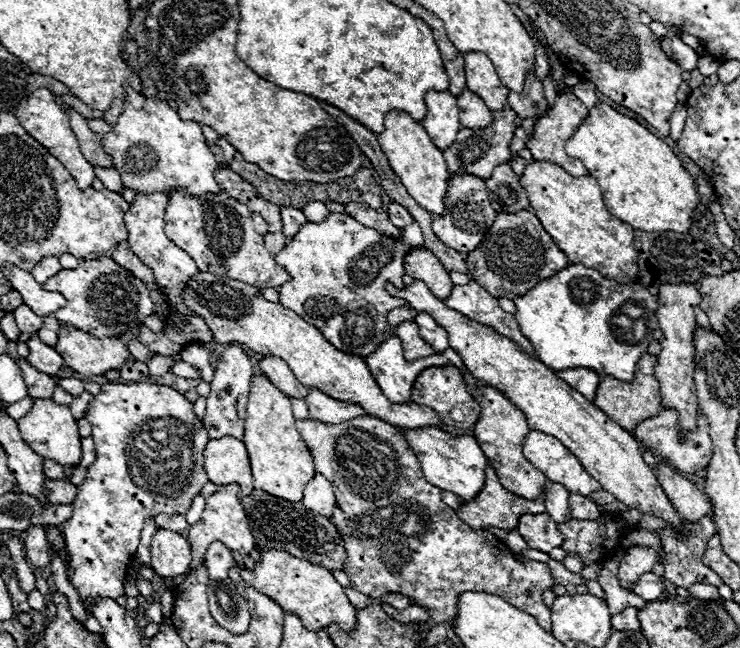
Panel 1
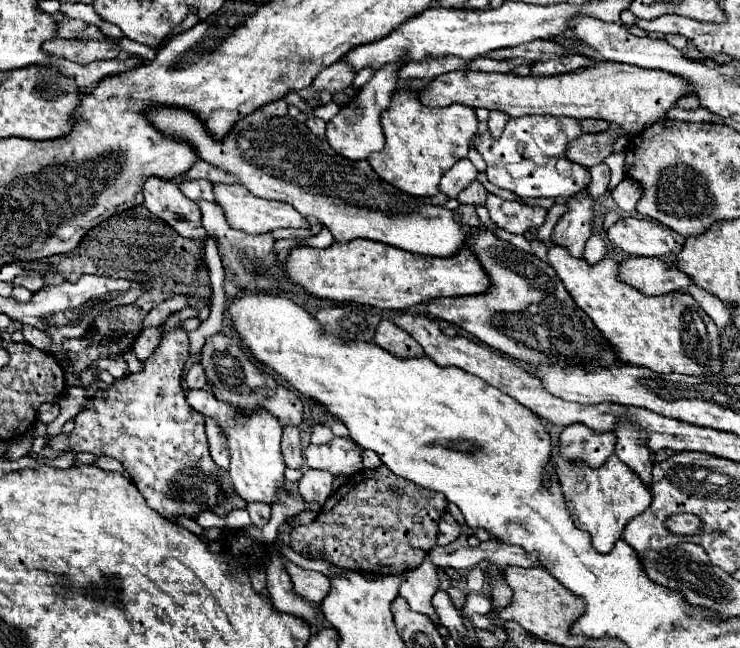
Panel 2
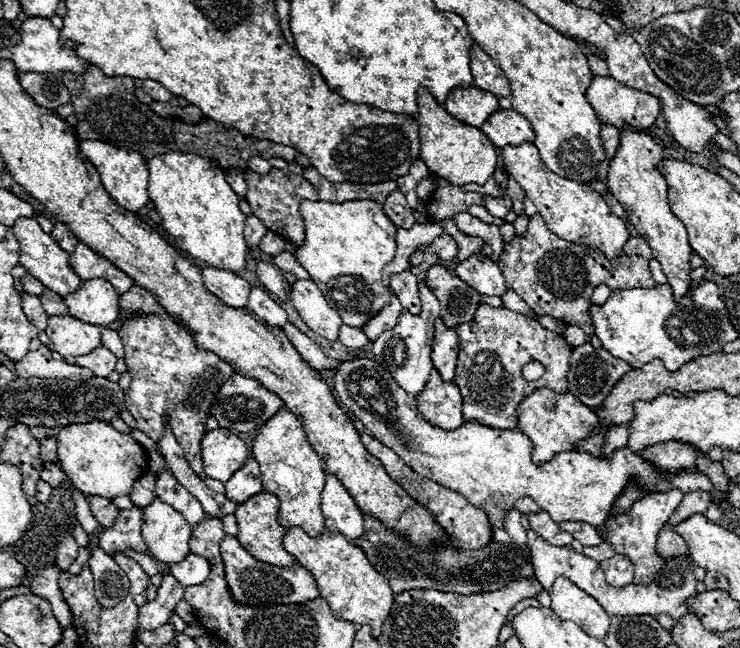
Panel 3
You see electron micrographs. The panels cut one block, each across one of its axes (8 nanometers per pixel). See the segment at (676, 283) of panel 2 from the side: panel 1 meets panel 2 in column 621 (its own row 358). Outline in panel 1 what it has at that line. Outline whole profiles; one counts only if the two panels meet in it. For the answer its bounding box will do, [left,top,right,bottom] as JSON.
[260,356,308,398]

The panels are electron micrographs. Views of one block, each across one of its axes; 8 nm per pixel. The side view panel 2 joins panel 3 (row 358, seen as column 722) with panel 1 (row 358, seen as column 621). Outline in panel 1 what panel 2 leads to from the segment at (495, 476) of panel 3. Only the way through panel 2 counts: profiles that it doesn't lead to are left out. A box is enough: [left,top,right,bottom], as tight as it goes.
[182,272,442,428]

